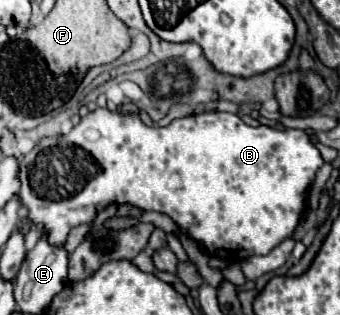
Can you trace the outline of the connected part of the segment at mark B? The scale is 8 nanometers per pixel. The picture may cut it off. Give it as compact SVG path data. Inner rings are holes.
M97 108L97 110L89 112L87 116L83 116L79 120L79 124L69 134L65 134L57 140L55 146L49 146L45 150L35 152L35 158L31 158L31 162L27 164L27 170L23 170L25 176L21 176L21 190L19 190L17 196L21 200L21 206L27 210L29 222L31 224L41 224L43 234L47 234L47 242L55 248L63 248L65 242L67 242L67 236L73 228L77 228L81 224L89 224L107 206L111 206L111 204L131 204L131 206L139 208L141 212L155 210L155 212L163 212L163 214L171 216L173 222L181 230L185 230L193 240L197 240L209 254L221 256L221 260L229 260L229 262L243 262L243 260L247 260L247 256L255 256L255 254L263 256L263 254L271 252L285 238L291 238L291 234L293 234L295 226L299 224L299 218L305 210L305 194L309 190L307 186L311 186L311 182L315 180L315 172L321 168L321 164L323 164L323 160L321 160L319 150L309 142L309 136L303 130L285 130L285 132L281 132L281 130L275 130L275 128L269 128L269 126L251 128L237 114L227 114L227 112L195 114L195 116L173 120L169 126L161 128L161 126L145 126L137 114L123 114L123 112L113 112L109 108ZM89 128L99 132L97 140L87 140L85 138L85 132Z

